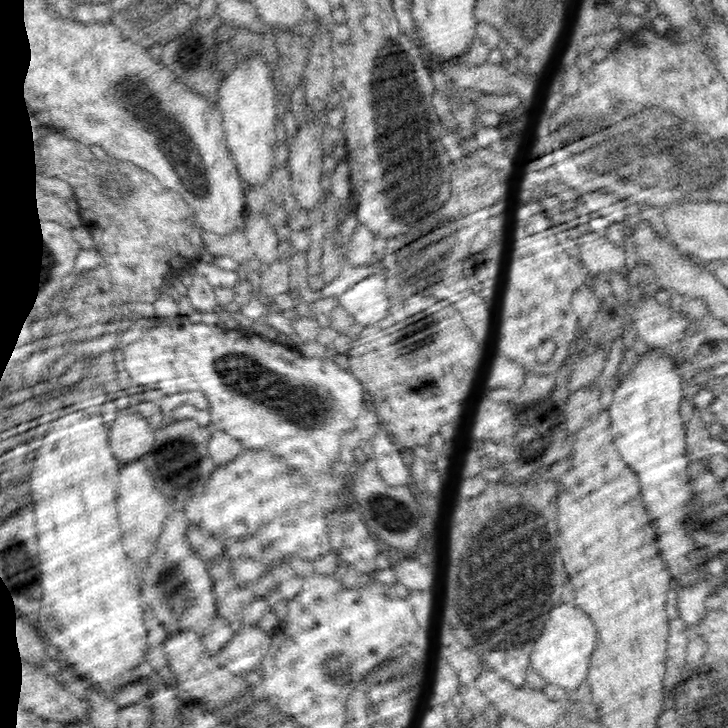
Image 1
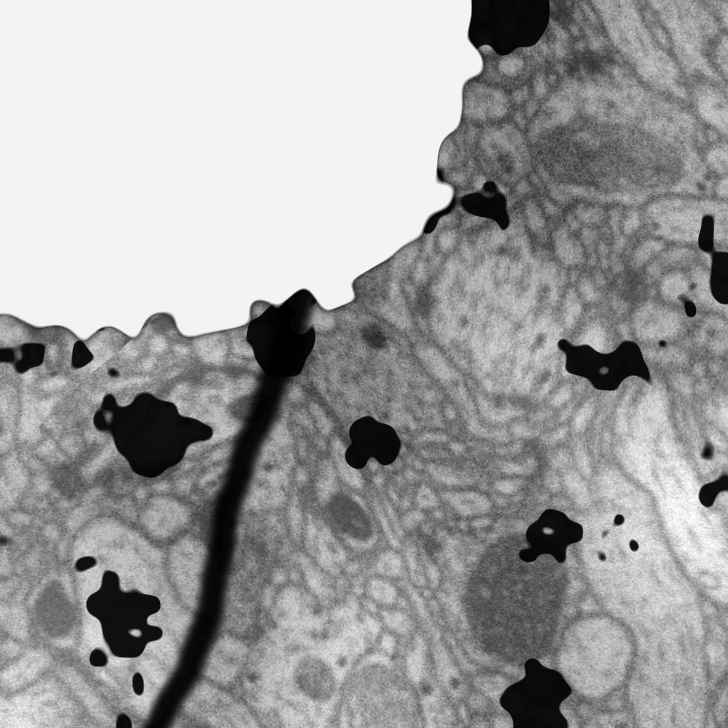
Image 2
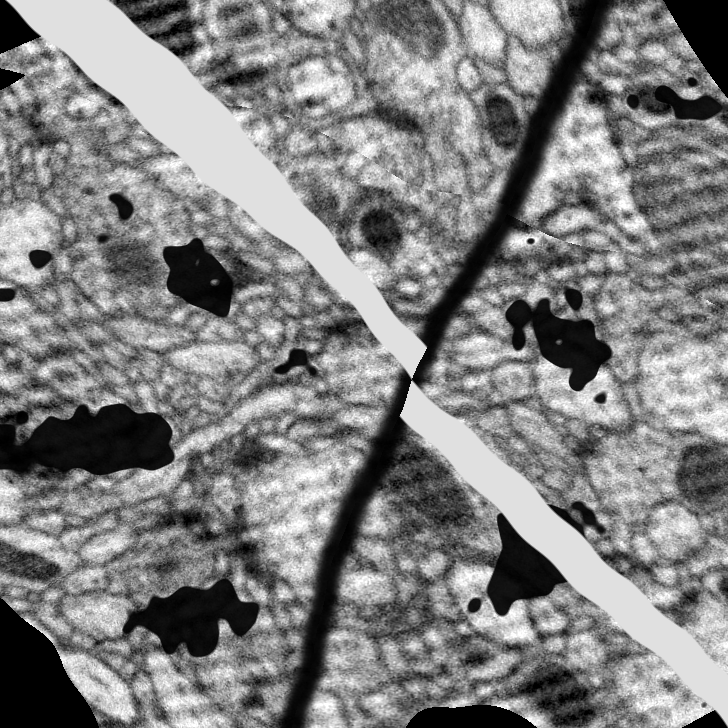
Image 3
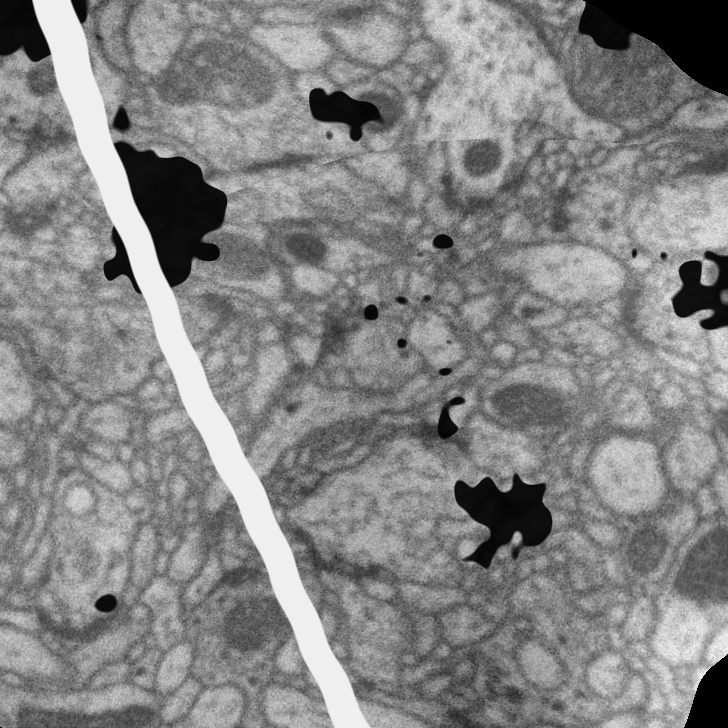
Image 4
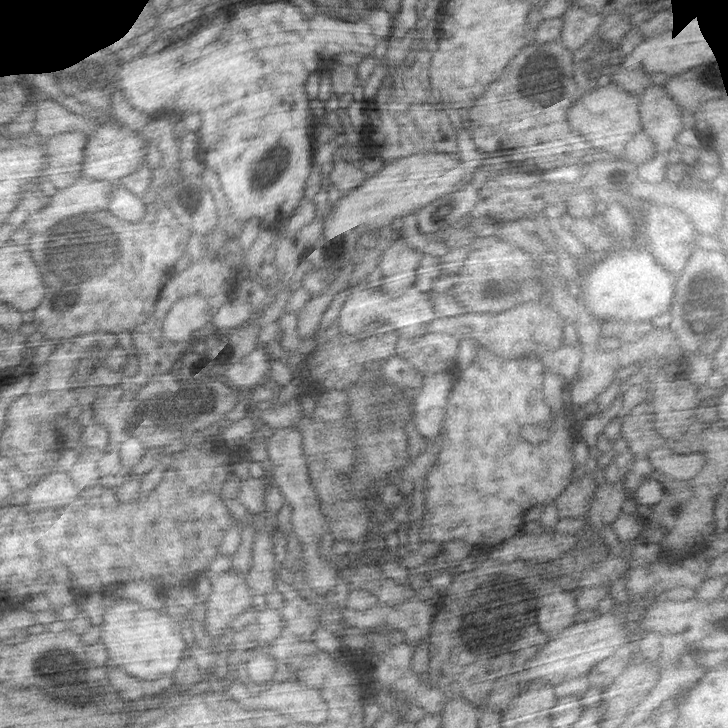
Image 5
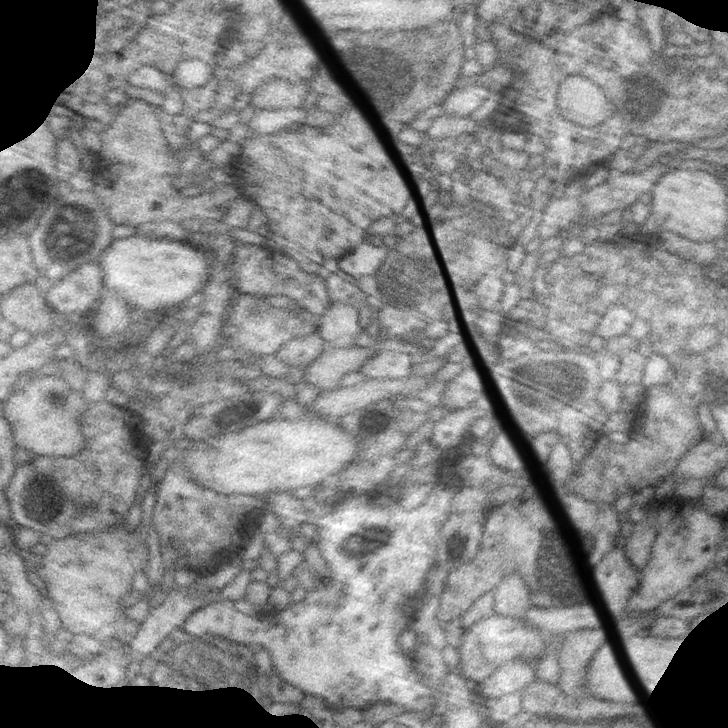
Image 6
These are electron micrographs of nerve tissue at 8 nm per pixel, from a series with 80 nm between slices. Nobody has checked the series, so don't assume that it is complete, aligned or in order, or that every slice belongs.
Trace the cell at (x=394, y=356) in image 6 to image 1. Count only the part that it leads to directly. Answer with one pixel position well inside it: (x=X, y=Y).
(x=366, y=300)

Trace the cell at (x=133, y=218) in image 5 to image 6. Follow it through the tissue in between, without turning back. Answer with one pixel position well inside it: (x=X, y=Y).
(x=512, y=594)

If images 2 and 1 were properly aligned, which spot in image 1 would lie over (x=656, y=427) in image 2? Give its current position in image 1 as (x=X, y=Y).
(x=655, y=412)

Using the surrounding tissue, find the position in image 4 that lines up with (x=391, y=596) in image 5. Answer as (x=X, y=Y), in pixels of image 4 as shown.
(x=211, y=542)

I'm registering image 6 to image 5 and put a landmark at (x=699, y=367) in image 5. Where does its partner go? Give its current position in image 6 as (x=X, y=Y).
(x=100, y=171)

